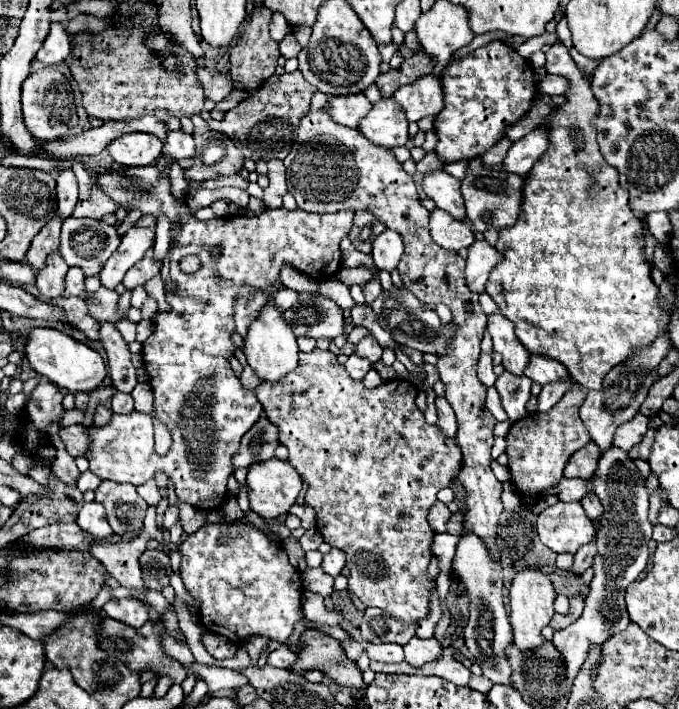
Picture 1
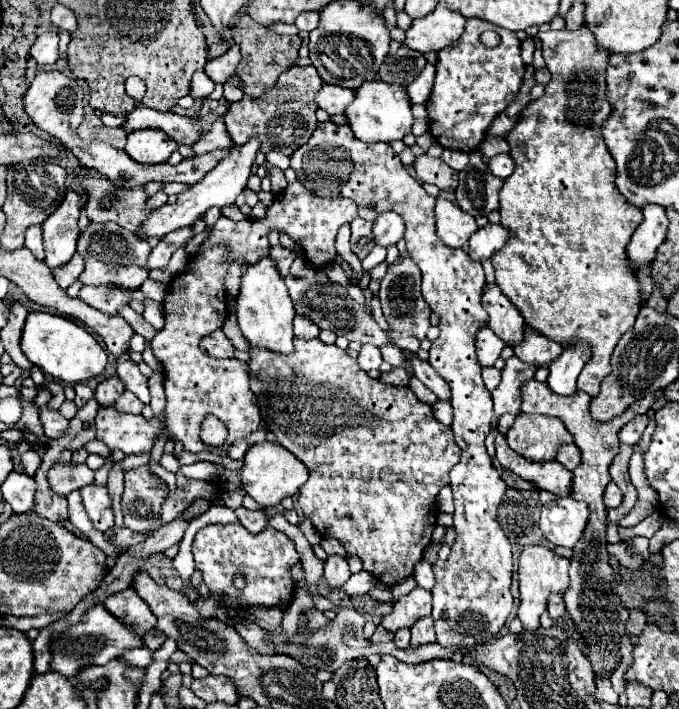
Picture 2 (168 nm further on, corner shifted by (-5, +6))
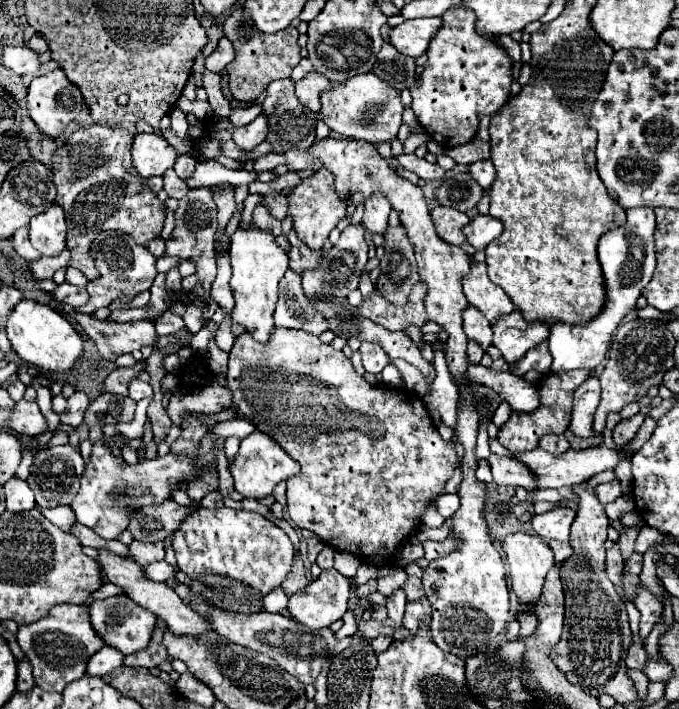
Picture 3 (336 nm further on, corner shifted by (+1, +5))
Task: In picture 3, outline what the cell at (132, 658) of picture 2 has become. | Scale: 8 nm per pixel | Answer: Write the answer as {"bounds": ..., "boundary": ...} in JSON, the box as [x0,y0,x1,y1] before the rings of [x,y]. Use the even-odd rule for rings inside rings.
{"bounds":[87,646,125,676],"boundary":[[[103,646],[101,650],[97,650],[93,656],[91,656],[91,660],[89,660],[89,664],[87,664],[87,676],[105,676],[105,674],[109,674],[111,670],[115,670],[117,666],[121,666],[123,664],[123,658],[125,656],[121,656],[121,652],[115,652],[115,648],[111,650],[111,648],[107,648],[107,646]]]}

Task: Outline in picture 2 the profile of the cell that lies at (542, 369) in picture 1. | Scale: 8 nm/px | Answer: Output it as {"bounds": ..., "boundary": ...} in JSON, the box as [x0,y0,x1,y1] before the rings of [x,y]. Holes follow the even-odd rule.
{"bounds":[513,327,563,367],"boundary":[[[525,327],[525,339],[519,347],[513,347],[515,355],[535,367],[549,367],[555,359],[561,357],[563,347],[543,335],[539,335],[537,331]]]}

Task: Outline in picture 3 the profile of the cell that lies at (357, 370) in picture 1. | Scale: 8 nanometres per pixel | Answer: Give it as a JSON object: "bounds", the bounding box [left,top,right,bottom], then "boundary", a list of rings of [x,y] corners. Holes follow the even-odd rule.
{"bounds":[359,342,391,374],"boundary":[[[363,342],[359,352],[361,352],[361,358],[363,358],[365,372],[371,372],[371,374],[379,374],[391,362],[389,356],[385,354],[385,350],[379,344],[373,344],[373,342]]]}

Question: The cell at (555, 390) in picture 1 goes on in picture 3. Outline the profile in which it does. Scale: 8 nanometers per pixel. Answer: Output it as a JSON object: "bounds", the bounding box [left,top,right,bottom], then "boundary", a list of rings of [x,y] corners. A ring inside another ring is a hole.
{"bounds":[549,208,657,372],"boundary":[[[629,208],[627,222],[601,236],[601,242],[597,244],[597,252],[603,272],[603,286],[605,286],[603,310],[595,318],[583,324],[565,324],[565,322],[551,324],[549,328],[551,330],[549,350],[553,356],[551,372],[567,372],[575,368],[595,370],[605,360],[615,328],[635,308],[637,298],[641,296],[643,288],[649,284],[655,272],[657,252],[655,252],[653,234],[655,234],[653,208]]]}

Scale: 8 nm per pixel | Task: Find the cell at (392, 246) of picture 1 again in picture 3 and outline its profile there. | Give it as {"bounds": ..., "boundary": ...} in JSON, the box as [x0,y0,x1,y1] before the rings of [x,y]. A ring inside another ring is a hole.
{"bounds":[363,192,391,234],"boundary":[[[373,192],[373,196],[369,196],[369,198],[365,200],[363,226],[365,226],[371,234],[383,234],[385,228],[387,228],[389,212],[391,212],[389,200],[387,200],[381,192]]]}

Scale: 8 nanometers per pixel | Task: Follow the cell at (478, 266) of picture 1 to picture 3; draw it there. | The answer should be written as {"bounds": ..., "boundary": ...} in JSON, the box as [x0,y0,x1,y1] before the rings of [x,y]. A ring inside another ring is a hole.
{"bounds":[463,214,503,250],"boundary":[[[479,214],[463,228],[463,234],[467,236],[469,244],[473,244],[477,250],[483,250],[489,242],[493,242],[499,236],[501,230],[503,230],[501,220],[489,214]]]}

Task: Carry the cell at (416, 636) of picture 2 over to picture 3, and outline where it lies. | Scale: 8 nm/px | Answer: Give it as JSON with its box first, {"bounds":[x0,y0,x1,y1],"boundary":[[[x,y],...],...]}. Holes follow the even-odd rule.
{"bounds":[403,596,431,632],"boundary":[[[425,596],[421,600],[417,600],[417,602],[407,602],[405,616],[403,616],[403,626],[409,632],[415,632],[419,622],[427,620],[429,616],[431,616],[431,604],[429,604],[429,600]]]}

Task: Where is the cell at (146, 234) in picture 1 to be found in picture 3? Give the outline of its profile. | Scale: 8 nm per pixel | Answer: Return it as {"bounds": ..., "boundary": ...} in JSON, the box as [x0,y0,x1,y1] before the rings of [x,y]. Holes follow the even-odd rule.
{"bounds":[233,114,269,150],"boundary":[[[259,114],[251,124],[235,128],[233,140],[239,140],[241,150],[253,150],[257,144],[265,140],[267,132],[269,132],[269,120],[265,114]]]}

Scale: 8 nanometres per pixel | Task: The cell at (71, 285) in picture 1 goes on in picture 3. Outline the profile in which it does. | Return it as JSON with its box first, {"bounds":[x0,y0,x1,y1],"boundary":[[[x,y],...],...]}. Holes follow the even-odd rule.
{"bounds":[29,250,69,278],"boundary":[[[63,250],[61,256],[41,256],[39,260],[33,260],[29,262],[29,268],[31,268],[31,274],[35,278],[51,278],[55,274],[55,270],[59,268],[65,268],[69,262],[69,252]]]}

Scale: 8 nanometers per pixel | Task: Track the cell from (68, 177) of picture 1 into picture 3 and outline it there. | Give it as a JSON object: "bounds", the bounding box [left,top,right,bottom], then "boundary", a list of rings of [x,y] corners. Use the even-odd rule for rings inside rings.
{"bounds":[29,204,65,256],"boundary":[[[53,204],[49,210],[33,216],[29,224],[29,240],[43,256],[57,256],[65,250],[65,212]]]}

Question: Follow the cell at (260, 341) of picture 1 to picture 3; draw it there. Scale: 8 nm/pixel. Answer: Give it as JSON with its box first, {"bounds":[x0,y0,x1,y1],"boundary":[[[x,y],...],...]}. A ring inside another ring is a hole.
{"bounds":[229,222,289,342],"boundary":[[[255,222],[247,226],[239,226],[231,234],[231,246],[229,246],[229,258],[231,258],[231,290],[235,296],[235,310],[233,310],[233,322],[239,322],[245,326],[247,332],[253,332],[253,336],[259,342],[269,340],[273,330],[273,312],[277,304],[277,284],[283,278],[285,270],[289,268],[289,258],[283,248],[277,246],[275,236],[269,230],[261,230]]]}

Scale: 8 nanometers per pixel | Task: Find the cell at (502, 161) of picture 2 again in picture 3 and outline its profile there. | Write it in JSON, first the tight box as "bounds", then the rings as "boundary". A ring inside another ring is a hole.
{"bounds":[469,160,497,190],"boundary":[[[481,160],[481,162],[475,162],[475,164],[469,164],[469,174],[471,178],[485,190],[489,190],[489,186],[493,184],[497,172],[493,168],[493,164],[489,160]]]}

